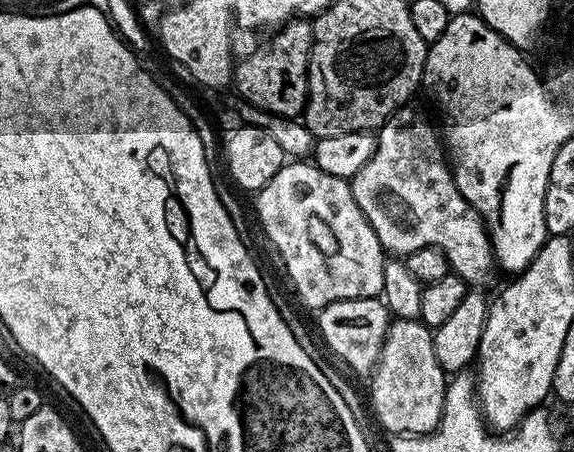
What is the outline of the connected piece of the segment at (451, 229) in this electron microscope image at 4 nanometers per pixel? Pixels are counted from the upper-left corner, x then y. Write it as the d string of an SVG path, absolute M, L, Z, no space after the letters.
M411 104L399 107L379 127L373 156L349 180L353 200L357 200L357 208L361 208L373 232L377 232L377 240L383 245L384 251L391 253L392 250L395 253L392 255L406 256L417 252L417 248L432 246L447 257L448 267L461 275L468 287L486 287L497 258L496 251L491 248L491 235L483 219L461 196L452 167L445 157L445 146L440 135L438 138L430 120L413 107Z

